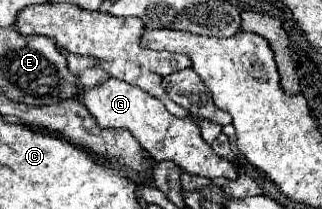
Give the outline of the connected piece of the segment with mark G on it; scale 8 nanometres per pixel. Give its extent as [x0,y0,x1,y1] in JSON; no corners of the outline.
[78,78,238,180]

